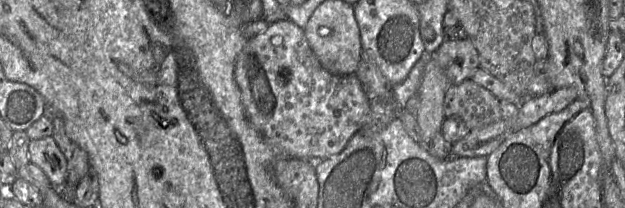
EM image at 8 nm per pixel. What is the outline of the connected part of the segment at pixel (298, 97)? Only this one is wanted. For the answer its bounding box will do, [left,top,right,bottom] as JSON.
[234,19,371,160]

